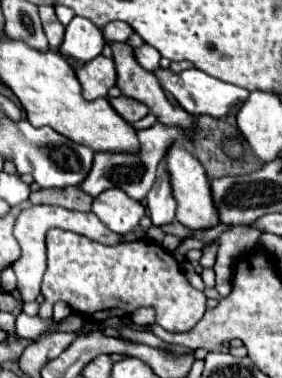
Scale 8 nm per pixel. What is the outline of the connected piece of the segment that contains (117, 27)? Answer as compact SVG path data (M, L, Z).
M109 22L107 26L103 26L103 34L105 34L105 40L115 40L115 42L125 42L131 34L133 34L133 28L125 22Z

